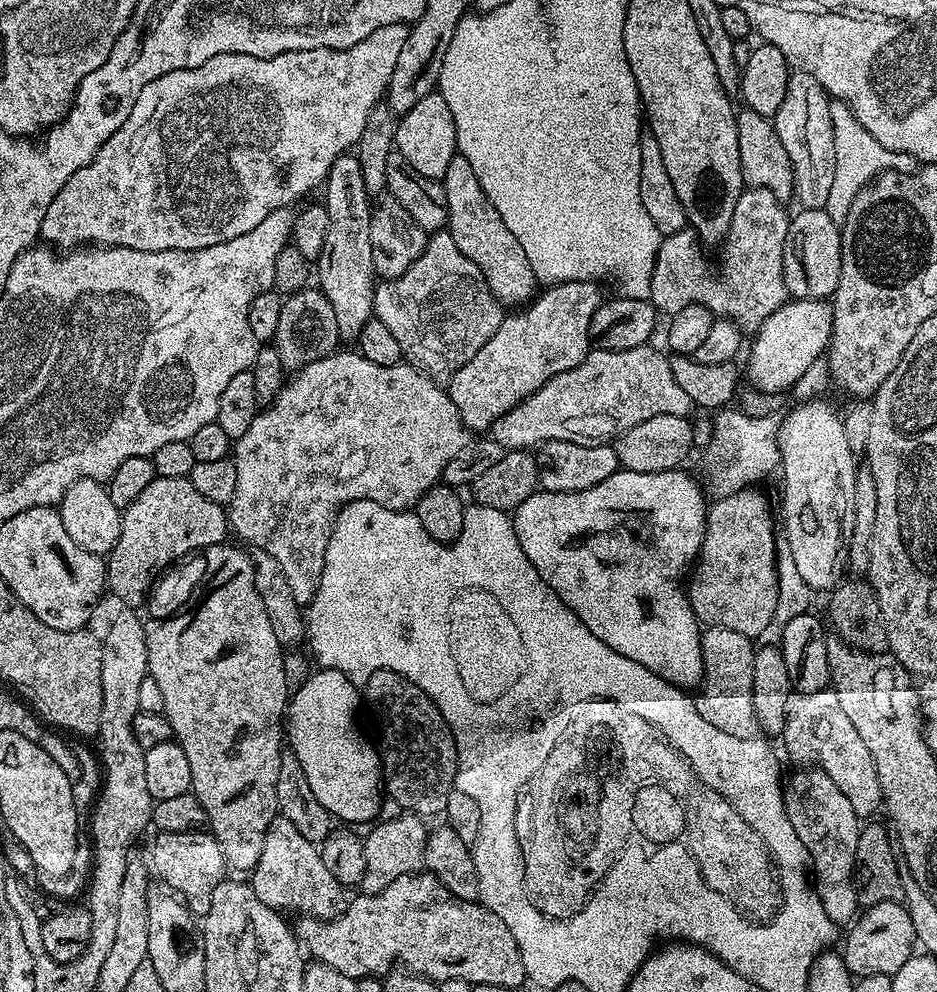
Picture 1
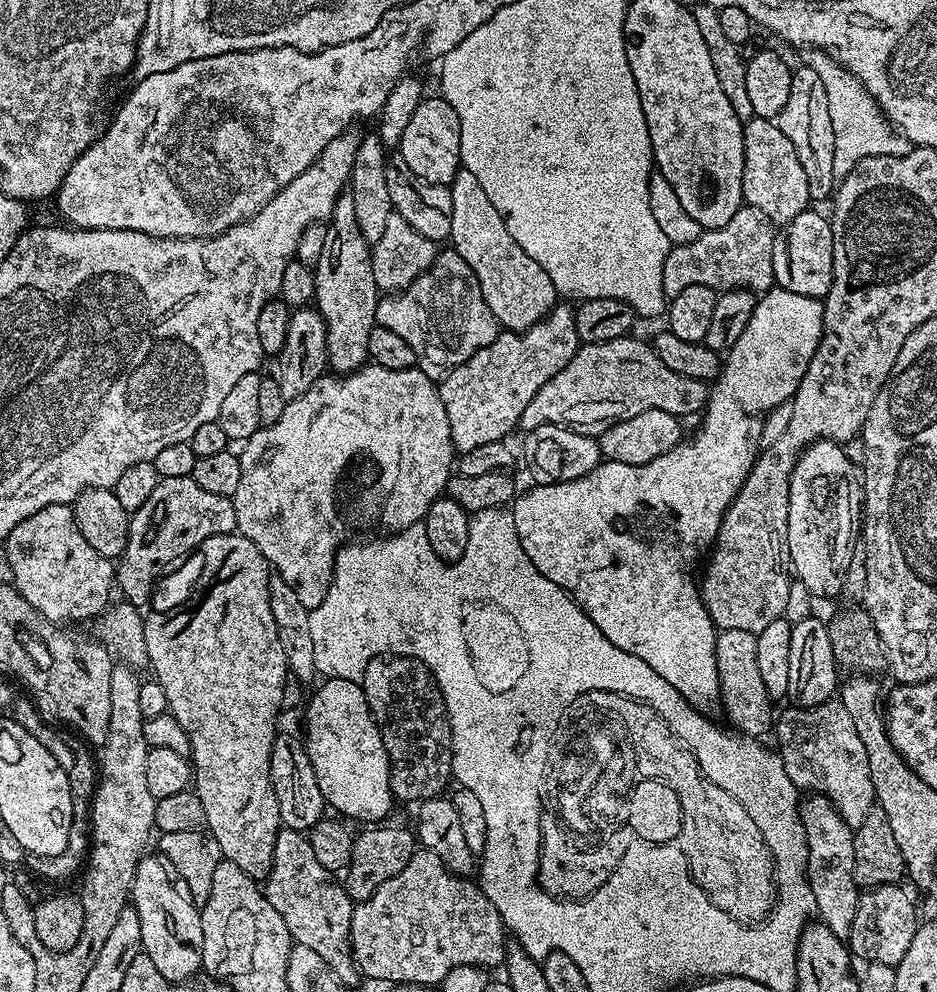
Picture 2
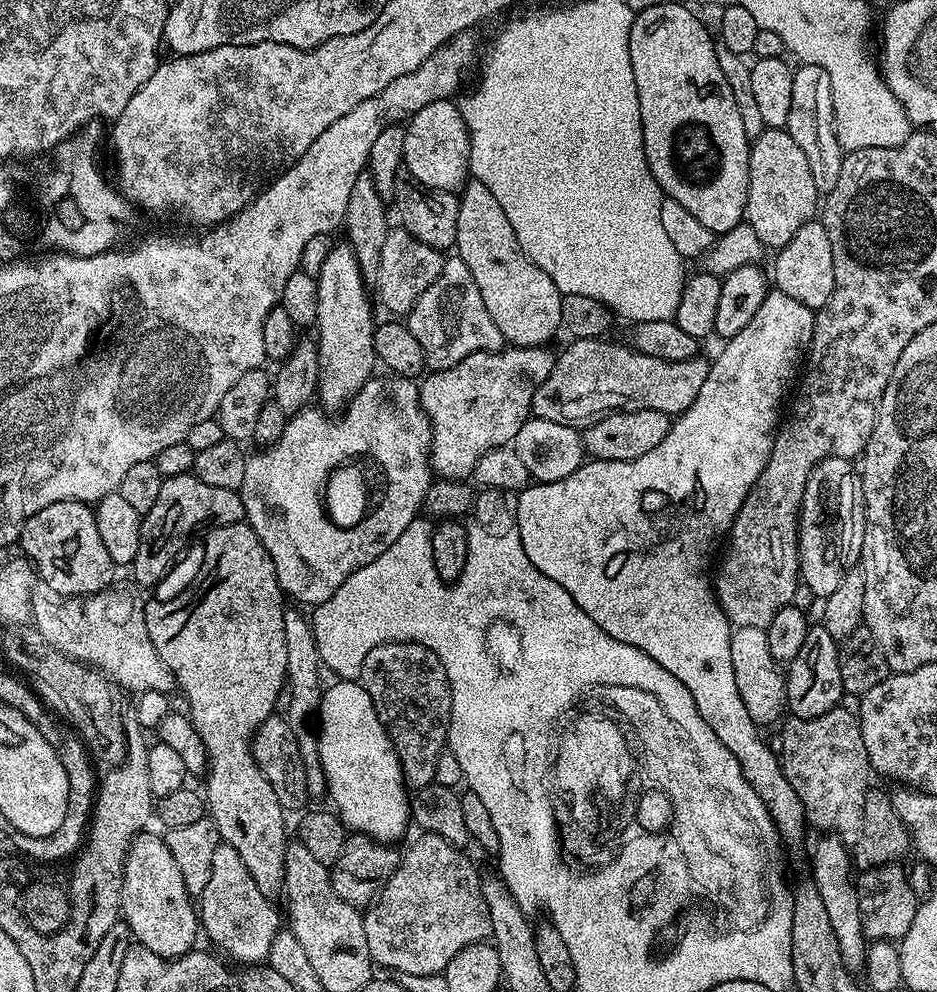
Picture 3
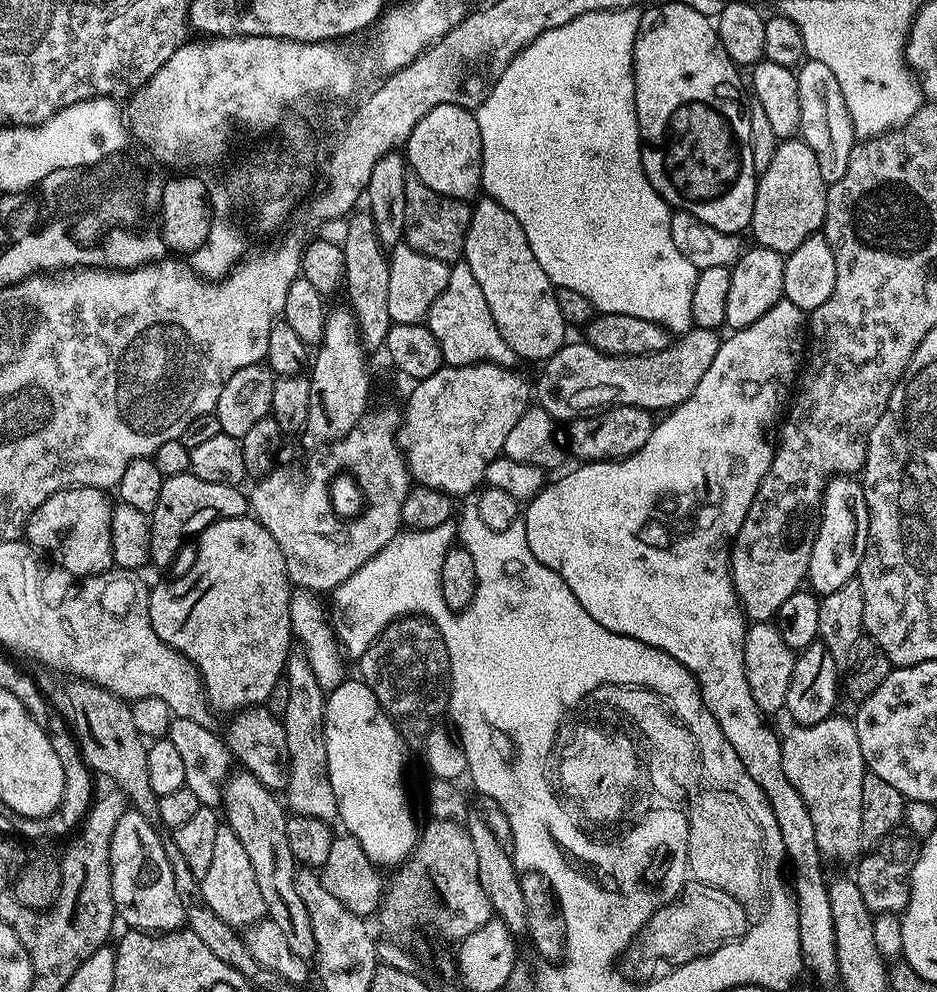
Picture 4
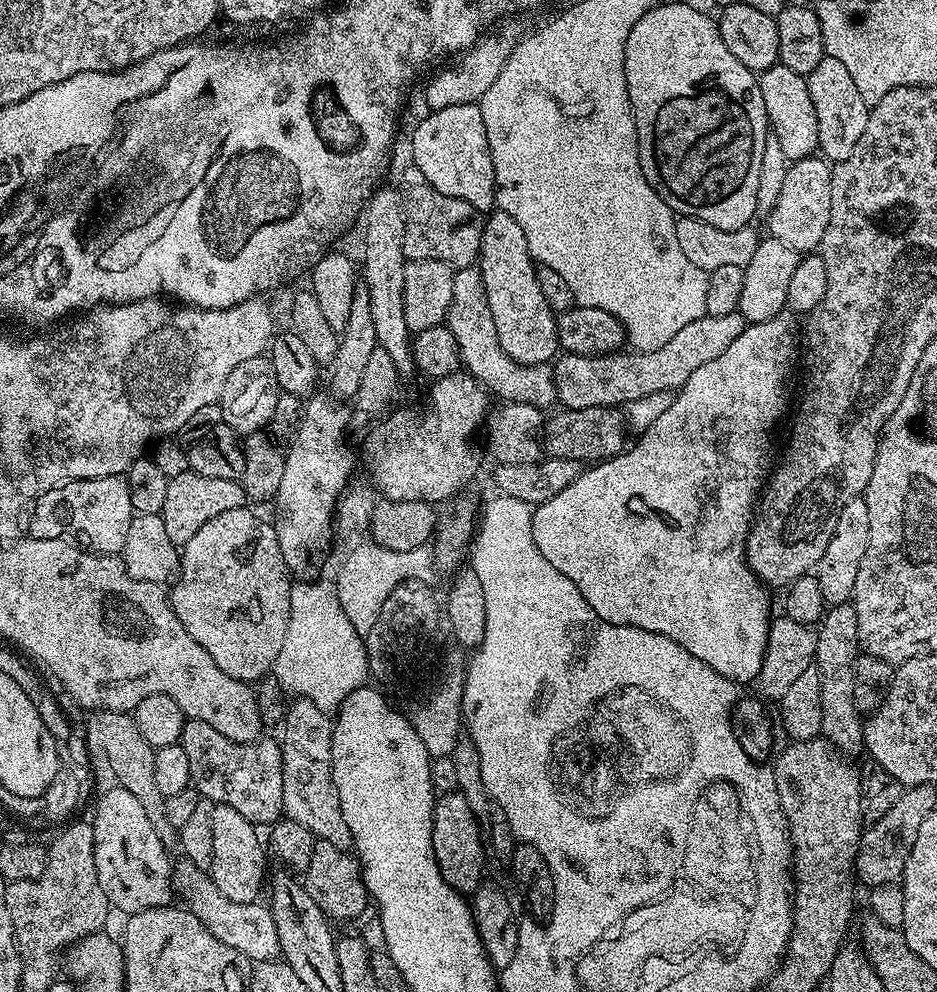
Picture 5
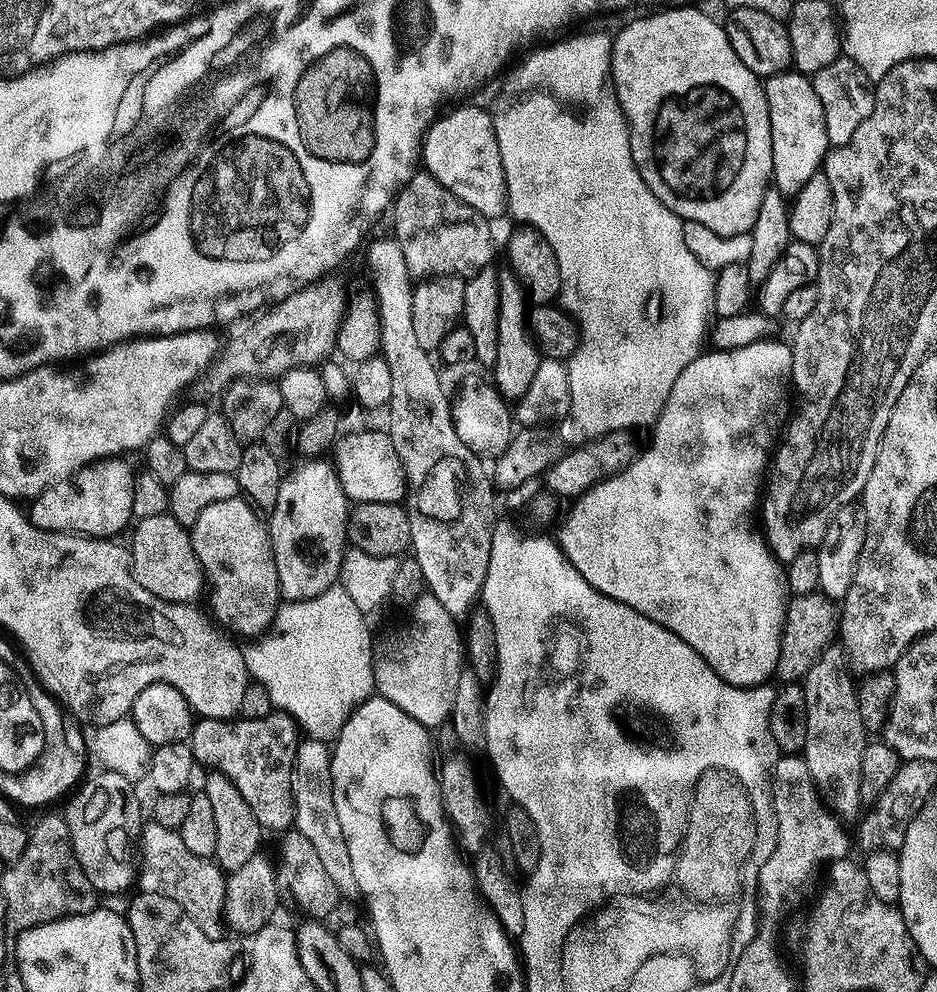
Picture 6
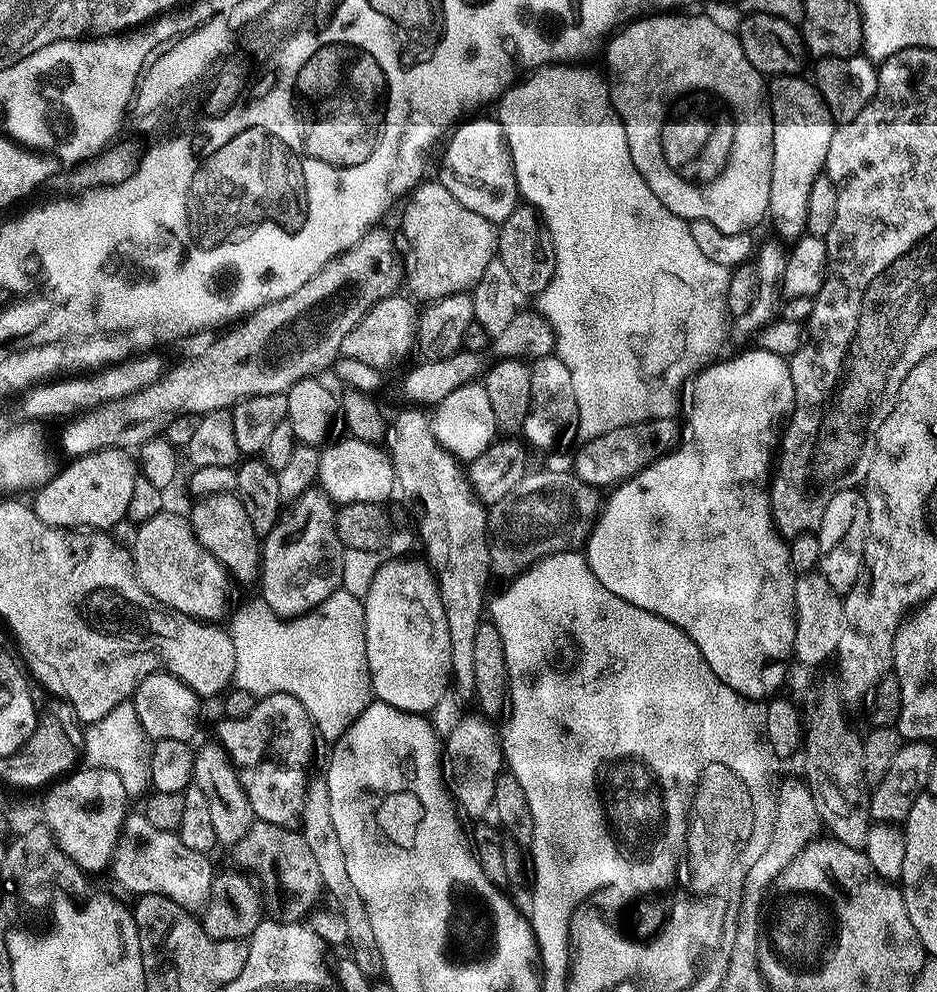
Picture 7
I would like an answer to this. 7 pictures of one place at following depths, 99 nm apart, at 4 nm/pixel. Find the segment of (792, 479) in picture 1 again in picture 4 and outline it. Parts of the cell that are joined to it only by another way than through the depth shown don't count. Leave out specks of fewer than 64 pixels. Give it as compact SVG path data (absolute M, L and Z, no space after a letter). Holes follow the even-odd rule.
M837 477L829 483L824 493L820 528L816 532L814 550L810 554L806 580L811 591L820 596L834 594L834 590L846 586L846 582L857 579L867 541L868 507L864 497L864 485L856 478Z

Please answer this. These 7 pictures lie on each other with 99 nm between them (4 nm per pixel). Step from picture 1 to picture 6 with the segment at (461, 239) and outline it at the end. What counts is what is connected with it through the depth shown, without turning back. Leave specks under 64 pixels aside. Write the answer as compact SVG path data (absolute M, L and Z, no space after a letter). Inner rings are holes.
M501 271L498 275L498 342L496 343L496 363L491 367L495 387L506 398L519 398L530 390L534 374L542 363L540 345L530 327L530 301L524 285L515 271Z

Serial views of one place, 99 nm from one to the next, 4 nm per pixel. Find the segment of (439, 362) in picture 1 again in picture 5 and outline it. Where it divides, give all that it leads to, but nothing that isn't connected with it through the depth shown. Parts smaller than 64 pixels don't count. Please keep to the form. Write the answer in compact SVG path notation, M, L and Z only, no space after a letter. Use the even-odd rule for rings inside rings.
M479 267L458 268L455 273L454 298L450 300L446 327L458 341L460 362L468 375L483 384L493 397L500 396L496 398L501 401L510 404L522 402L541 410L551 409L557 403L553 365L514 363L506 354L506 350L502 350L502 342L498 342L498 329L494 327L494 317L490 315L486 282L482 282Z

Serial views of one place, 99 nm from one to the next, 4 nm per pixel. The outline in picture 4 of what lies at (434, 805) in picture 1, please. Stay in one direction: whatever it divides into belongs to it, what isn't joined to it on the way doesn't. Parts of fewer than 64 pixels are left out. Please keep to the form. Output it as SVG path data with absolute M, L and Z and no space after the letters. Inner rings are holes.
M409 614L392 620L378 634L378 638L358 658L360 664L359 679L364 681L370 690L374 690L374 698L382 706L382 710L396 724L405 741L423 741L428 731L437 723L441 715L445 715L448 706L450 691L450 677L448 675L448 651L442 634L436 629L435 624L426 616Z

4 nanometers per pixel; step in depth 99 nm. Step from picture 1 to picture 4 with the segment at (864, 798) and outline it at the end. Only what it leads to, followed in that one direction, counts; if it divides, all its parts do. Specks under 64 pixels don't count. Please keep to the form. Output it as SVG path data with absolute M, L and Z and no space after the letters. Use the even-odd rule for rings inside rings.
M830 715L822 722L792 726L782 736L779 746L782 770L790 786L798 790L814 821L814 838L818 838L821 857L828 862L841 860L851 865L862 852L862 778L866 769L855 723L840 715Z

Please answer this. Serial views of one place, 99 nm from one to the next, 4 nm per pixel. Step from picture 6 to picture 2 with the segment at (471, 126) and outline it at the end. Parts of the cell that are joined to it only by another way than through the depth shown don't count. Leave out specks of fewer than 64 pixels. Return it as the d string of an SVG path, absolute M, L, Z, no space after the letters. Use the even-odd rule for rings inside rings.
M425 98L420 101L418 110L414 110L414 118L406 125L406 134L402 134L398 154L406 158L406 166L414 170L418 178L422 178L427 184L451 185L456 173L460 171L460 119L443 98Z

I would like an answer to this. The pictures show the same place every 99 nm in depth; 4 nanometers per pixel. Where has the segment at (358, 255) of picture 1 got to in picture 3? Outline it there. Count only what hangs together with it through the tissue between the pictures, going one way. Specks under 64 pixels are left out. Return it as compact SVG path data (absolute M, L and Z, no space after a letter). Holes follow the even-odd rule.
M347 242L333 243L330 254L326 254L326 262L322 262L322 270L316 277L318 286L318 314L314 325L314 339L318 346L318 382L316 396L321 409L343 409L349 400L358 394L358 390L367 380L373 379L378 368L376 351L374 350L374 319L372 320L372 304L368 301L368 292L364 289L366 279L360 272L358 258Z

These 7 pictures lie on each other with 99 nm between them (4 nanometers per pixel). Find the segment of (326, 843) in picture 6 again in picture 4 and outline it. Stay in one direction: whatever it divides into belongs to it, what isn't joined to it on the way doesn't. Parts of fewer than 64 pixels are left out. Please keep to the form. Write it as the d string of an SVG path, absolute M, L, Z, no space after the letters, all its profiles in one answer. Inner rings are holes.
M302 656L291 657L286 665L284 677L288 681L289 701L286 711L281 717L283 729L286 730L287 750L290 752L291 764L288 767L288 787L286 789L286 804L300 816L309 816L312 820L333 820L339 817L338 802L334 798L334 786L330 786L330 774L326 762L325 742L325 702L327 700L326 690L314 677L308 661Z

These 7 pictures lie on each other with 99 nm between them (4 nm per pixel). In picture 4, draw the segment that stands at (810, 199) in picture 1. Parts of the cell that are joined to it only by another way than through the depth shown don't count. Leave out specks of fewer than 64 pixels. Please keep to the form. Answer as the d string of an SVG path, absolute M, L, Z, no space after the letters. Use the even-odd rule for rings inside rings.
M805 59L796 72L798 82L798 102L800 103L799 135L808 143L818 160L822 178L828 186L838 182L850 166L852 147L858 143L858 137L852 118L846 108L846 98L842 96L842 86L834 78L834 70L817 60Z

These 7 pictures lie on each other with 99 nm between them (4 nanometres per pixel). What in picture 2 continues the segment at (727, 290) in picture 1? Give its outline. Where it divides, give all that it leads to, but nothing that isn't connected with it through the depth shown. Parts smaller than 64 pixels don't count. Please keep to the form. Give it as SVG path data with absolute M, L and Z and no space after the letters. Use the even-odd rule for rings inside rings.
M741 206L734 214L734 218L726 222L726 226L705 231L694 242L675 245L669 251L662 272L665 297L671 298L682 294L682 290L686 290L688 286L708 286L717 290L747 288L753 294L769 291L774 284L774 242L777 235L777 229L764 217L762 210Z

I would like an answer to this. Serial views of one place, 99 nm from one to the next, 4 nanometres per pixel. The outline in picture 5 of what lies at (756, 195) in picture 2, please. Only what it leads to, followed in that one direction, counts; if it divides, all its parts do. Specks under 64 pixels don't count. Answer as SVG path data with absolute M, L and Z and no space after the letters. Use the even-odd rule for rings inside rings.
M811 156L789 163L782 194L766 217L767 235L778 238L778 242L795 252L808 254L815 251L830 222L831 185L832 168L823 157Z

